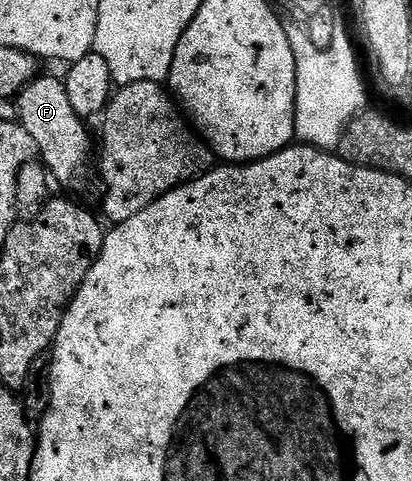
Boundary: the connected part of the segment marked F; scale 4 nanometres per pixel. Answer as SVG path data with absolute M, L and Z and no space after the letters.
M39 75L18 94L16 98L20 111L20 124L32 139L36 139L38 157L46 166L51 178L70 189L78 189L86 181L90 173L90 133L86 130L87 122L76 115L76 107L72 107L72 99L68 99L65 80L61 76L45 77Z

